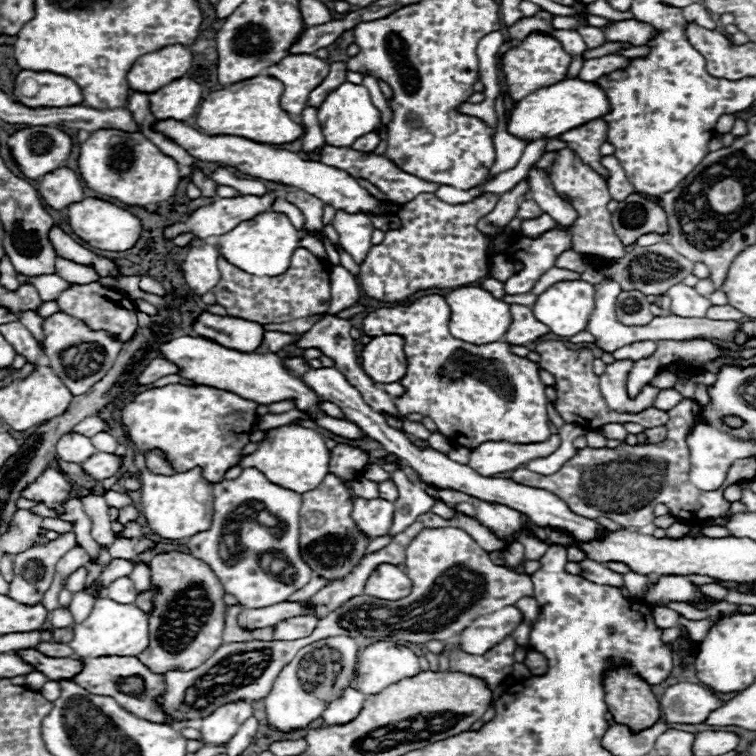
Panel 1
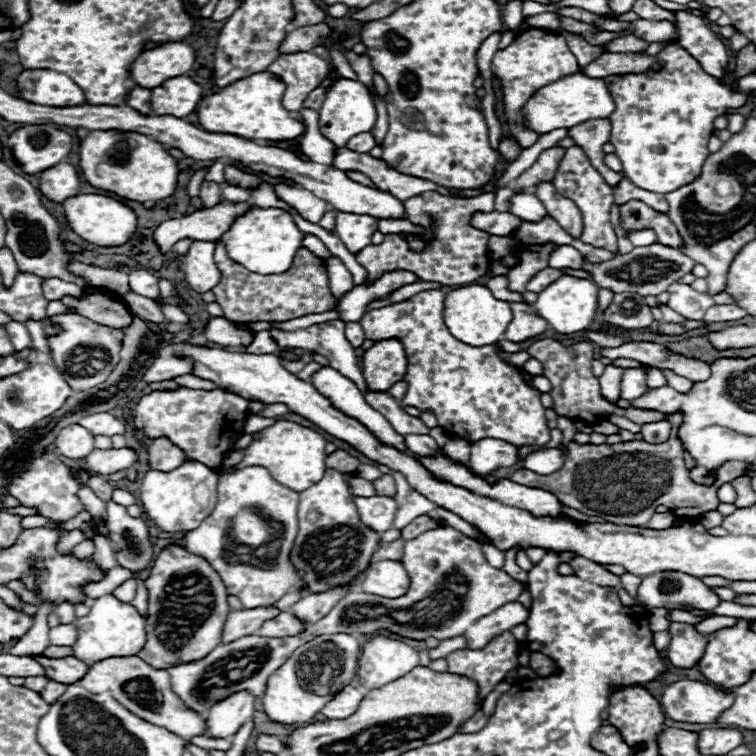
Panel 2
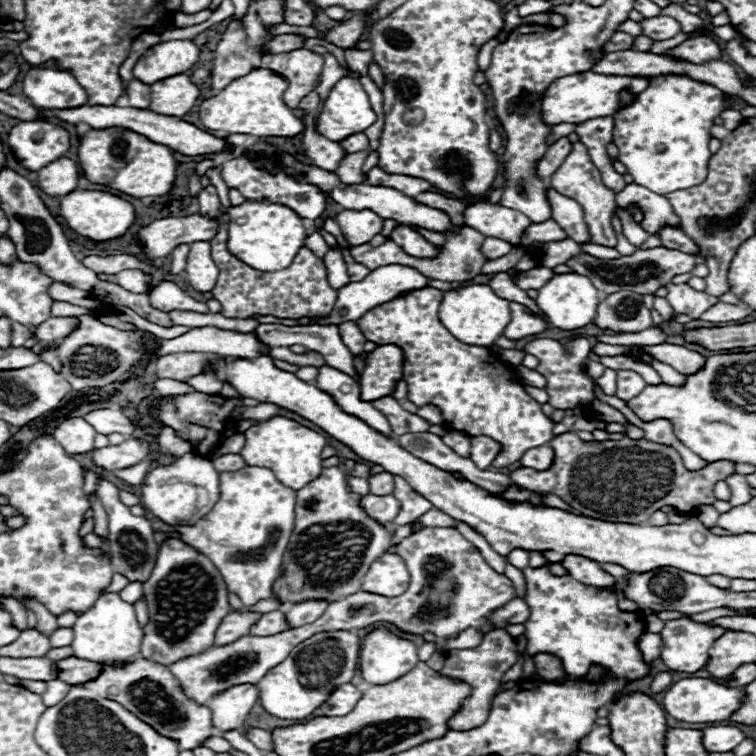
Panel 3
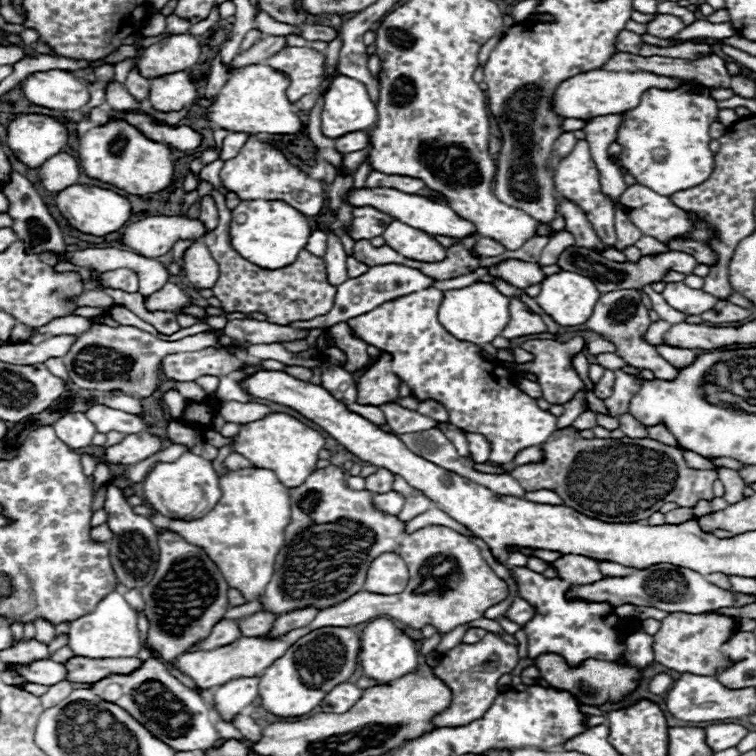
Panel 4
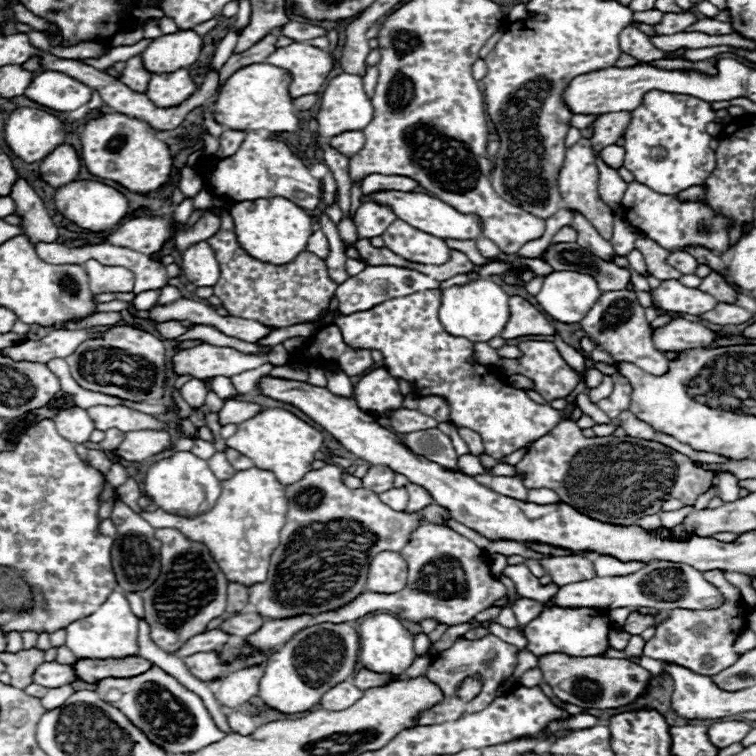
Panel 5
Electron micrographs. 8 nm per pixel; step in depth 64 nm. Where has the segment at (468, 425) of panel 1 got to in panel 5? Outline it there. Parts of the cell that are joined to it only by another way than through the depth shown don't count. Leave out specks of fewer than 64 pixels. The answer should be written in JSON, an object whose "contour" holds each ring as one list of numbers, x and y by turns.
{"contour":[[438,288,414,292,386,300,366,312,338,316,334,324,340,326,350,346,380,350,388,372,394,378,410,382,416,396,444,398,450,406,450,422,478,432,492,458,502,460,538,436,548,434,560,422,560,412,548,404,540,406,532,402,524,390,512,388,498,370,488,370,488,366,478,364,474,360,474,344,470,340,458,340,442,328,438,320,440,298,442,292]]}

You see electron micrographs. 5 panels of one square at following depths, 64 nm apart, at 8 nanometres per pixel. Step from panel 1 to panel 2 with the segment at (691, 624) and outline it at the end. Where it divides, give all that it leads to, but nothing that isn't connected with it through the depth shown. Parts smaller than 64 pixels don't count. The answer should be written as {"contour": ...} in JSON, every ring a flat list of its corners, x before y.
{"contour":[[712,616,712,618,706,618,698,624,694,624,696,632,698,634,710,634,710,632,716,632,720,628,726,628,726,626,732,626,736,622,736,618,728,618,728,616]]}

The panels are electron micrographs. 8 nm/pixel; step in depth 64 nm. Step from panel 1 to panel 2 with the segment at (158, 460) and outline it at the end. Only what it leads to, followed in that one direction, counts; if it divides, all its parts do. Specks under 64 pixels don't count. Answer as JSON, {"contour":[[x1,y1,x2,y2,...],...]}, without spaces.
{"contour":[[160,438,154,440,148,446,148,466,152,470,160,470,160,472,170,472,174,468,178,468,178,464,182,462,184,454,180,448,172,446,168,440]]}

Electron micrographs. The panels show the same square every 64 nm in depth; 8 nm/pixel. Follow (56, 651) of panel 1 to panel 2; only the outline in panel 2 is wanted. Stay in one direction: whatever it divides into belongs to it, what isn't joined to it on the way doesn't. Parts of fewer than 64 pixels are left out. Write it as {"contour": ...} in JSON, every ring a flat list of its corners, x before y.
{"contour":[[48,646,44,648,42,654,48,658,66,658,66,656,72,656,72,648,70,646]]}

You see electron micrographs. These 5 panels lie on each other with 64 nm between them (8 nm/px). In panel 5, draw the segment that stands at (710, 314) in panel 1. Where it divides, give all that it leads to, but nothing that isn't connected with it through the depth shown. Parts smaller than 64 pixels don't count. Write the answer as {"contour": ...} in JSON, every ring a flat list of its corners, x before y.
{"contour":[[718,302,718,306,710,312,706,312,702,318,712,322,712,324,742,324,742,322,750,320,752,314,748,310,736,306,736,304]]}

